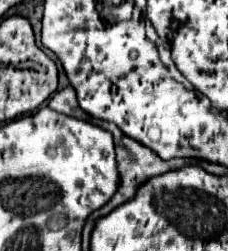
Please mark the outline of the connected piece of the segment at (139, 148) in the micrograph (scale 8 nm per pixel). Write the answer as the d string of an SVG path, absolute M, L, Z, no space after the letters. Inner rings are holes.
M122 131L120 135L114 135L114 141L116 141L116 161L118 161L118 171L120 171L120 189L118 193L110 199L108 205L104 205L102 209L94 211L90 215L92 221L112 213L112 209L120 207L124 201L130 201L132 195L136 195L136 189L152 179L152 175L160 175L160 173L166 173L170 169L176 169L176 167L182 167L180 163L184 161L162 161L154 151L150 151L148 147L140 145L138 141L126 137Z

